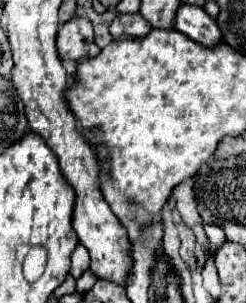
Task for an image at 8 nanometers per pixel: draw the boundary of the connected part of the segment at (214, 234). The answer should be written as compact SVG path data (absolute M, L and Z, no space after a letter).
M204 224L204 230L206 230L206 236L208 236L208 240L210 240L210 252L214 254L214 250L226 240L226 236L224 236L224 230L220 228L220 226L214 226L214 224Z

